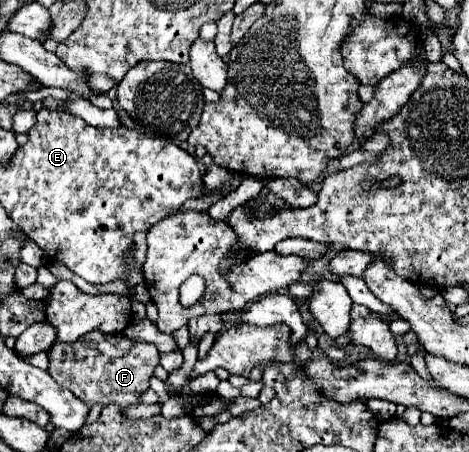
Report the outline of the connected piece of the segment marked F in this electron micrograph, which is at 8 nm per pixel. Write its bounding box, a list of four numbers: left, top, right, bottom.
[49,333,159,407]

